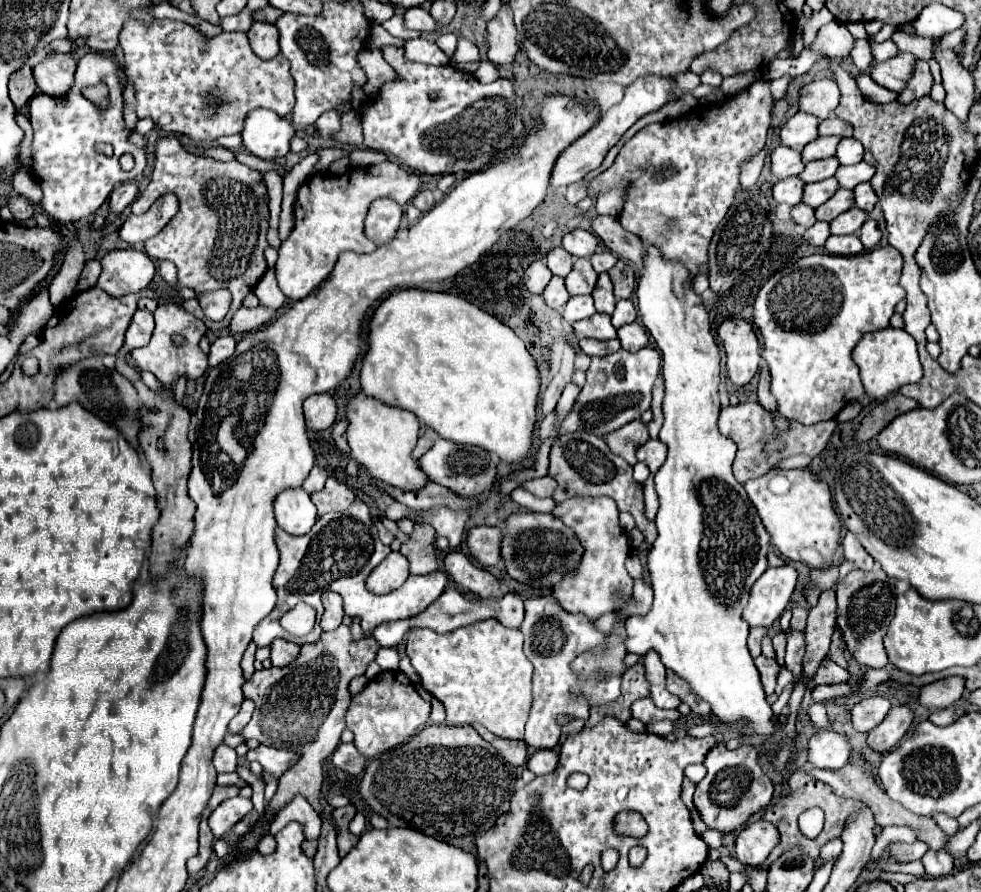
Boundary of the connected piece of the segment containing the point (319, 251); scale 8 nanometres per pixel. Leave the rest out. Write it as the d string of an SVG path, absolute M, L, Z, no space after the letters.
M388 160L370 166L370 170L350 168L350 172L340 178L314 174L308 182L304 182L294 204L294 230L278 250L276 280L282 294L290 300L302 300L332 272L342 252L374 252L376 244L364 234L364 218L370 202L376 198L392 198L404 206L418 194L420 182L418 174Z

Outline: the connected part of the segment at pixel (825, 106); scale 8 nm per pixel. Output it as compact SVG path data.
M816 80L802 88L800 110L814 114L820 120L826 120L834 114L834 108L840 102L840 90L834 80Z

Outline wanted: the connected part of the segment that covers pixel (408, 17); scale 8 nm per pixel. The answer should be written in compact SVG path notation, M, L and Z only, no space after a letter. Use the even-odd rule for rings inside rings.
M422 8L406 10L404 22L406 22L406 28L410 28L410 30L418 30L418 32L434 32L436 30L434 18L430 18L430 14Z

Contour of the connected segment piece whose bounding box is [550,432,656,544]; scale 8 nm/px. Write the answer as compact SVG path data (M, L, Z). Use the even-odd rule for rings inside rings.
M586 432L558 436L550 450L550 476L558 482L558 488L554 492L556 502L564 502L572 496L608 496L616 502L620 512L630 512L634 516L636 526L646 536L646 542L654 542L656 526L644 516L642 484L636 484L636 480L632 478L632 466L626 464L620 456L612 454L604 438Z

